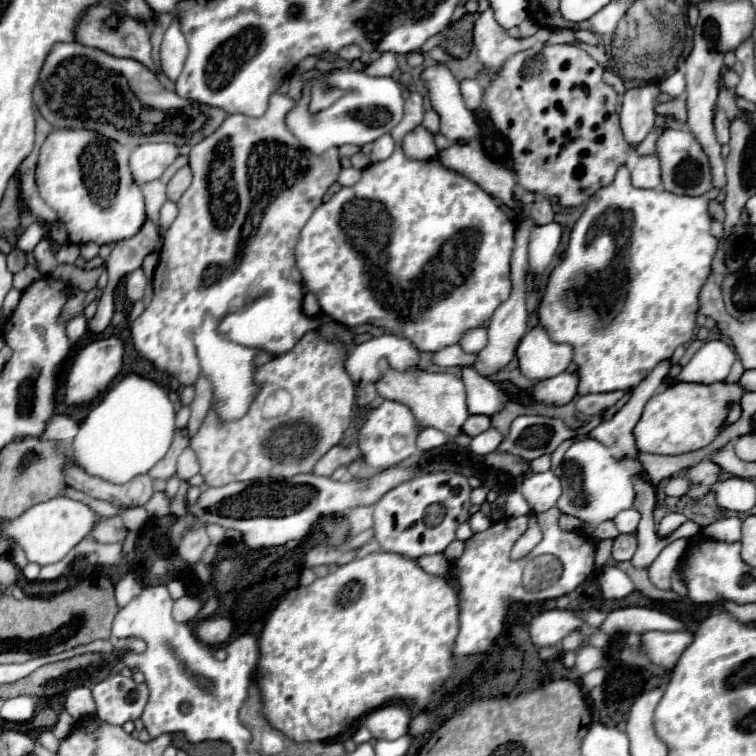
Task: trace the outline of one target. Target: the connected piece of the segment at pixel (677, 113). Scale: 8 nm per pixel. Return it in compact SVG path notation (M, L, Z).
M679 97L679 99L671 101L671 103L659 103L659 105L655 107L655 113L657 113L657 115L671 115L671 117L675 117L675 121L685 123L685 121L687 121L685 99Z

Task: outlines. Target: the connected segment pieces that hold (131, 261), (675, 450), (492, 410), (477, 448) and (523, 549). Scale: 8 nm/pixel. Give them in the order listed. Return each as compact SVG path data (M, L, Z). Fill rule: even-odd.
M147 219L147 223L143 223L143 227L139 229L137 235L115 243L113 253L109 257L109 267L107 267L107 271L111 273L111 281L107 285L107 291L113 291L117 281L123 275L139 269L145 255L159 251L159 247L161 247L161 239L157 233L157 225L151 219ZM115 267L117 267L117 271L115 271Z
M723 381L713 385L677 383L673 387L667 387L661 393L653 395L645 405L645 411L633 431L635 445L643 453L657 455L681 455L701 449L709 445L725 425L731 425L741 417L741 395L741 385L727 385Z
M463 367L463 383L467 389L467 409L471 415L487 415L493 417L505 409L507 397L501 389L479 375L473 367Z
M489 427L487 431L475 435L469 443L469 449L475 453L475 455L487 455L491 451L495 451L503 441L503 435L495 429L495 427Z
M529 513L529 527L527 531L519 537L519 541L515 543L513 547L513 553L515 553L515 559L521 559L525 555L529 555L529 551L541 541L541 529L539 529L539 523L537 523L537 513Z

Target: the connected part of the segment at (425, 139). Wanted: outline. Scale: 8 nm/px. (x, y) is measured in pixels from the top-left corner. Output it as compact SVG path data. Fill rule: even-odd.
M417 125L403 137L403 153L411 159L433 159L437 155L433 135L425 127Z

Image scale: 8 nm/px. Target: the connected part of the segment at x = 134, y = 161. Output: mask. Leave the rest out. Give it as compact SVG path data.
M143 143L139 145L129 159L133 179L139 185L155 181L163 171L175 161L177 147L173 143Z

